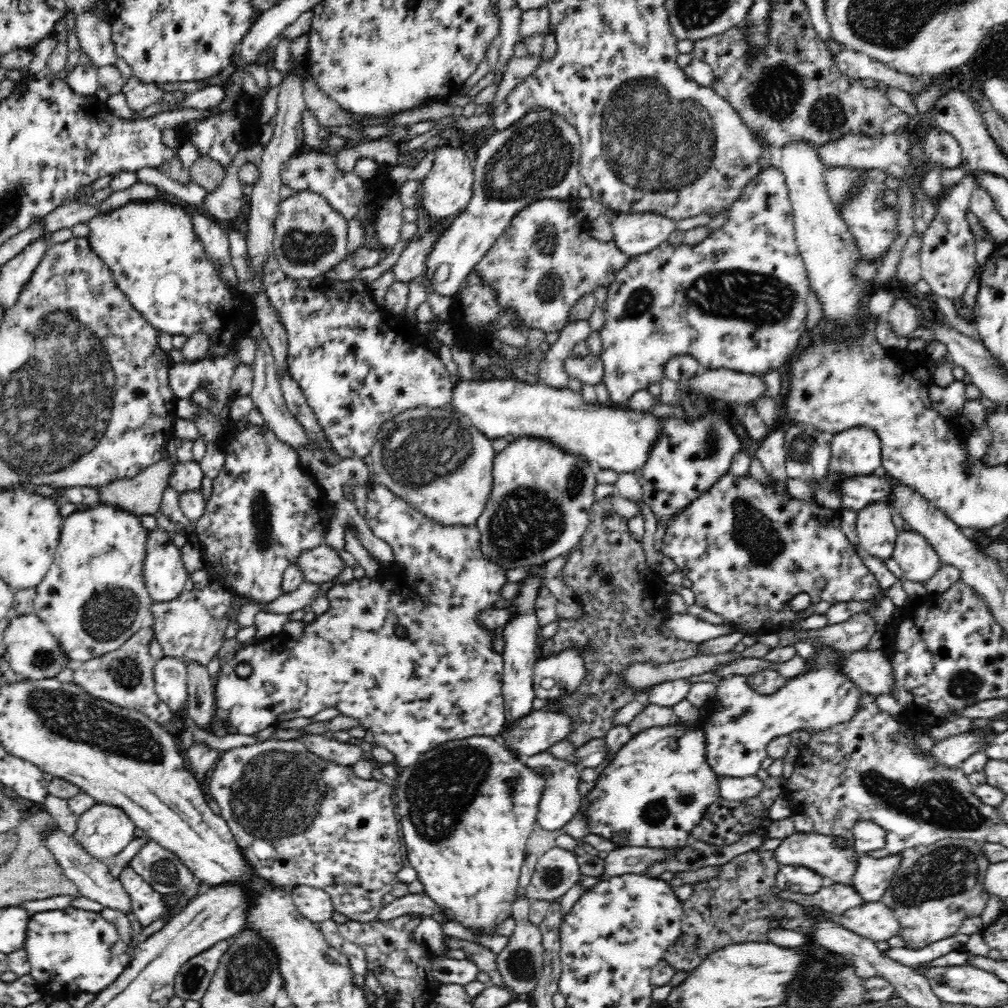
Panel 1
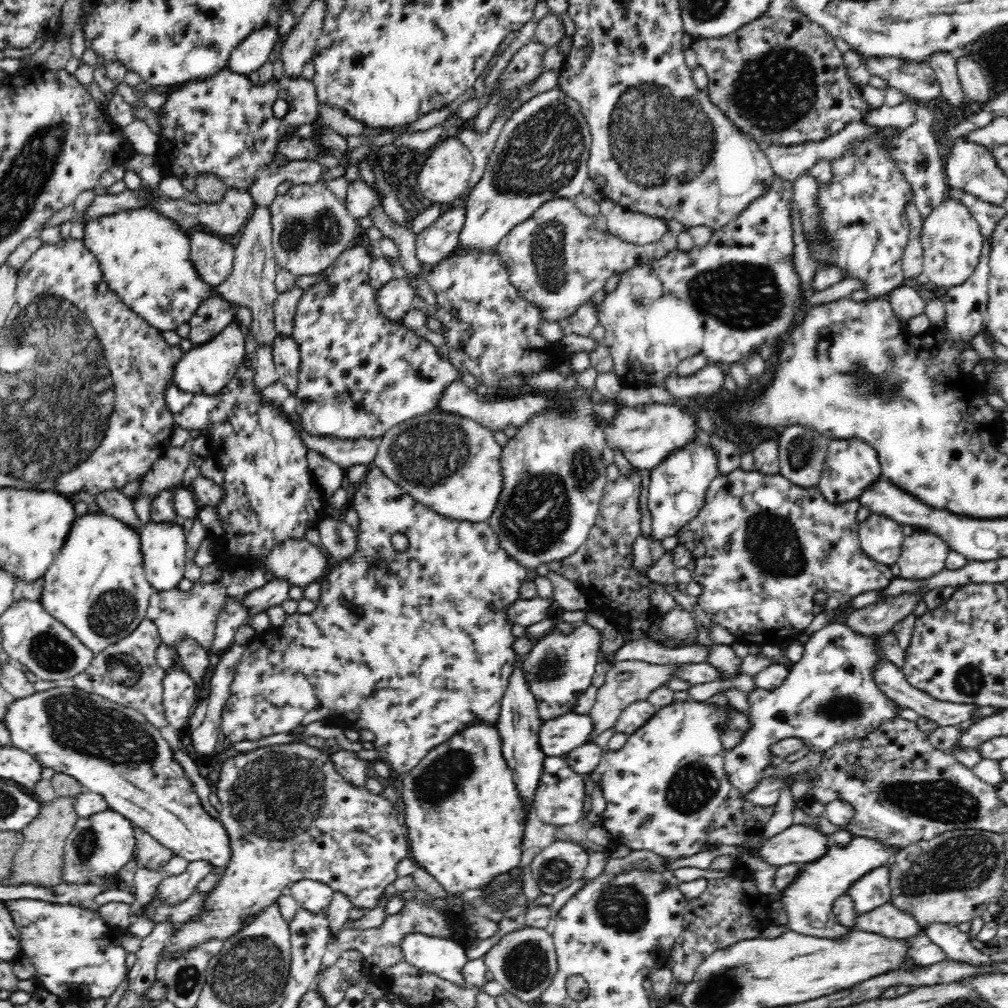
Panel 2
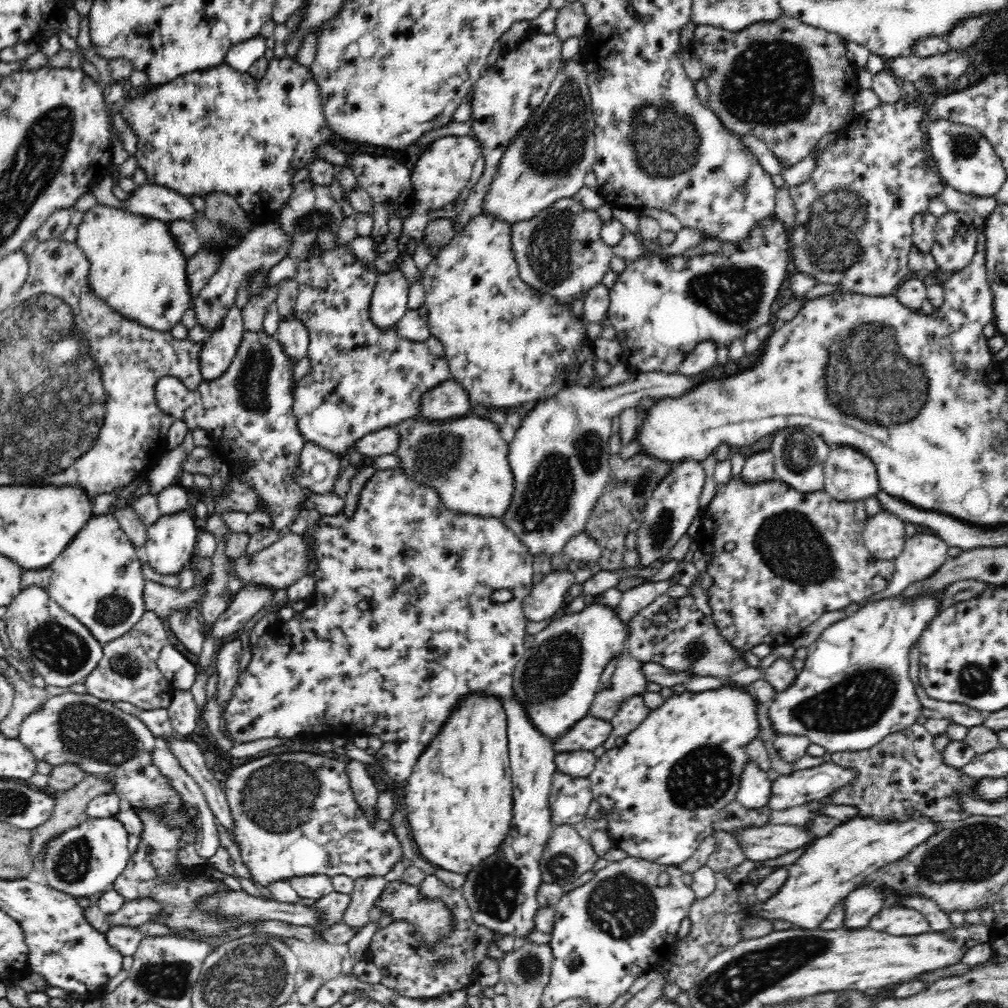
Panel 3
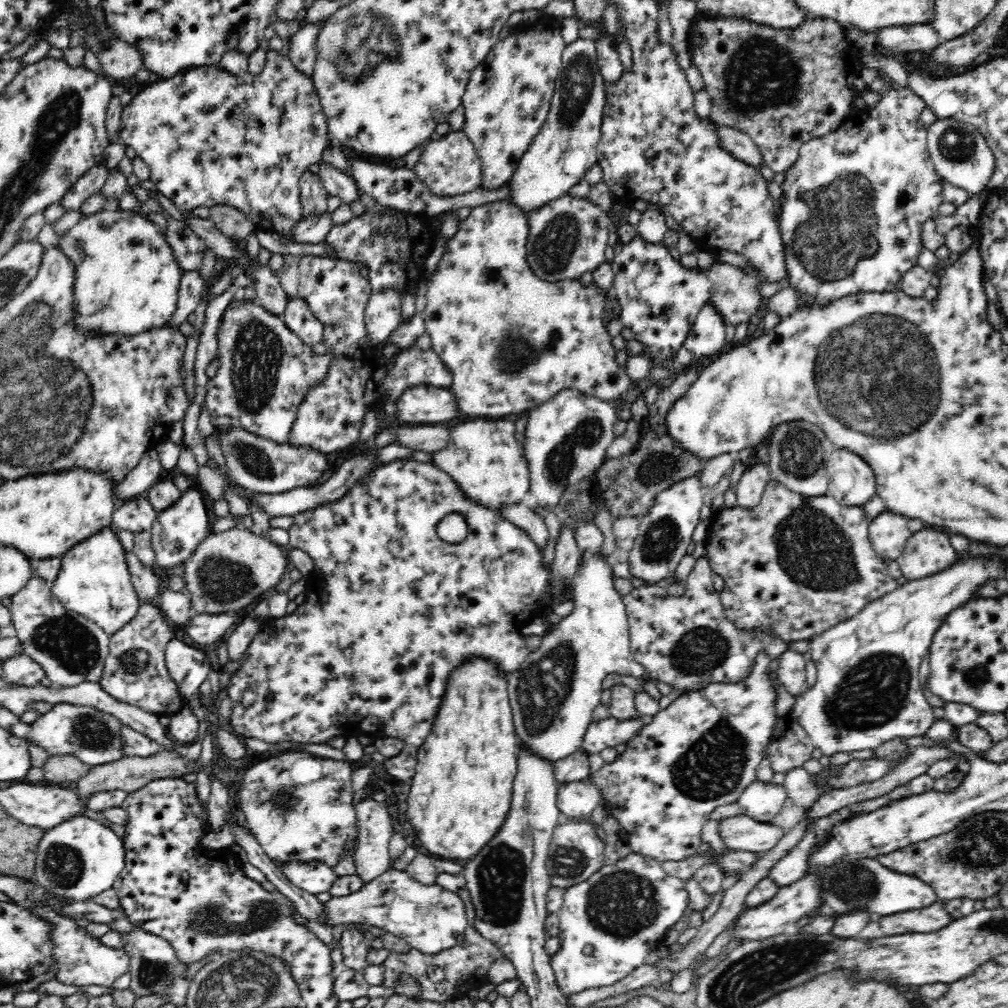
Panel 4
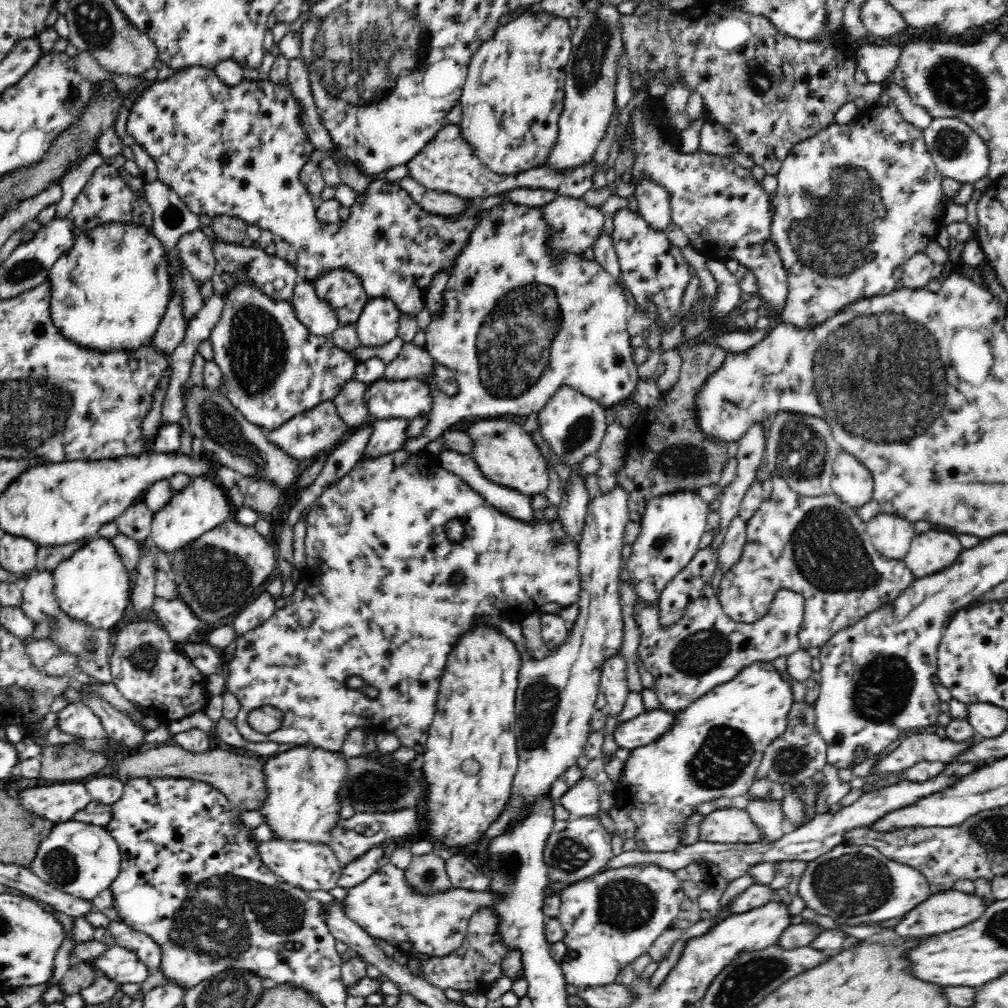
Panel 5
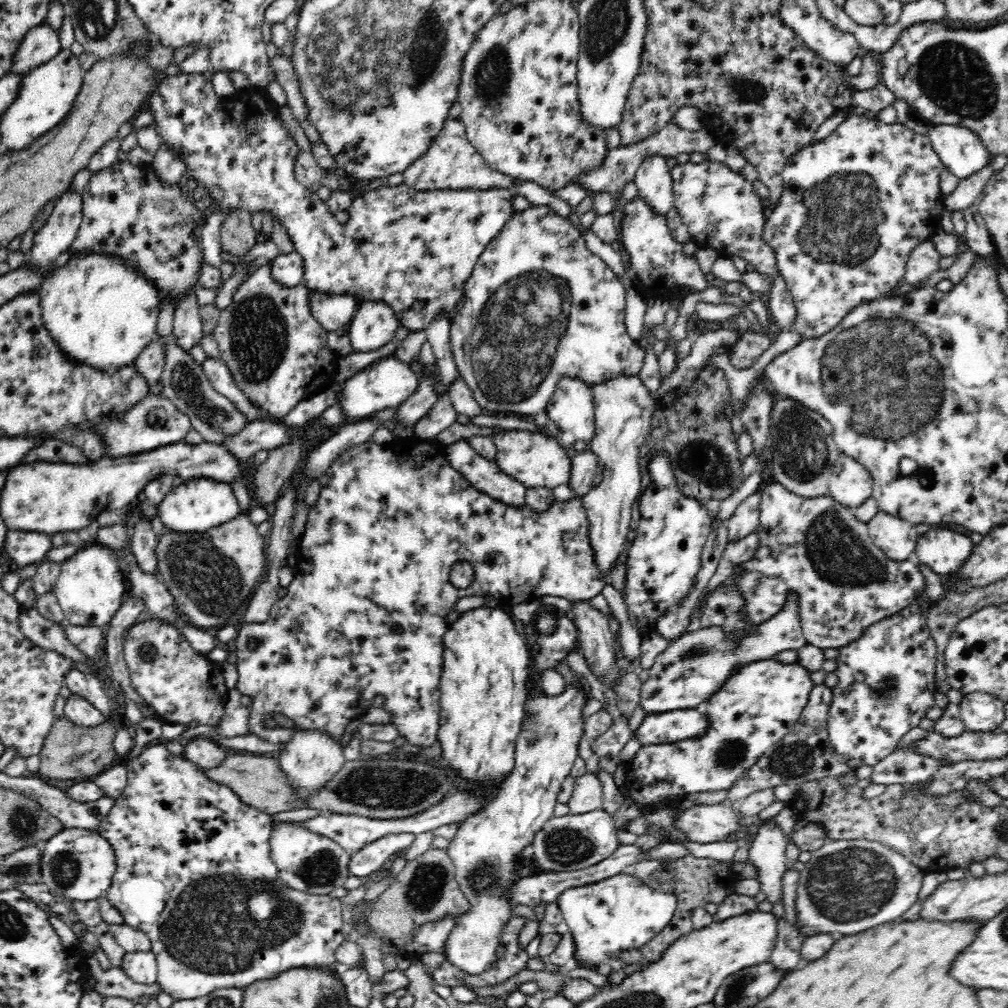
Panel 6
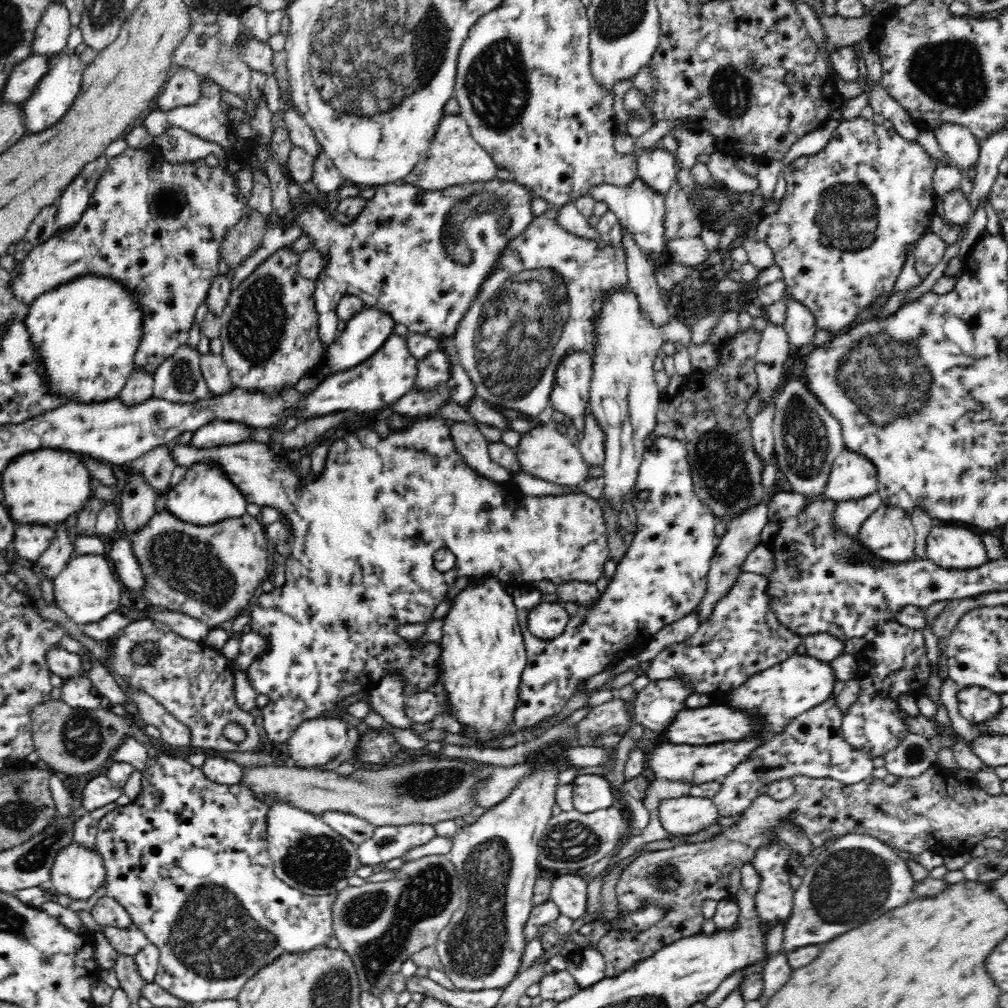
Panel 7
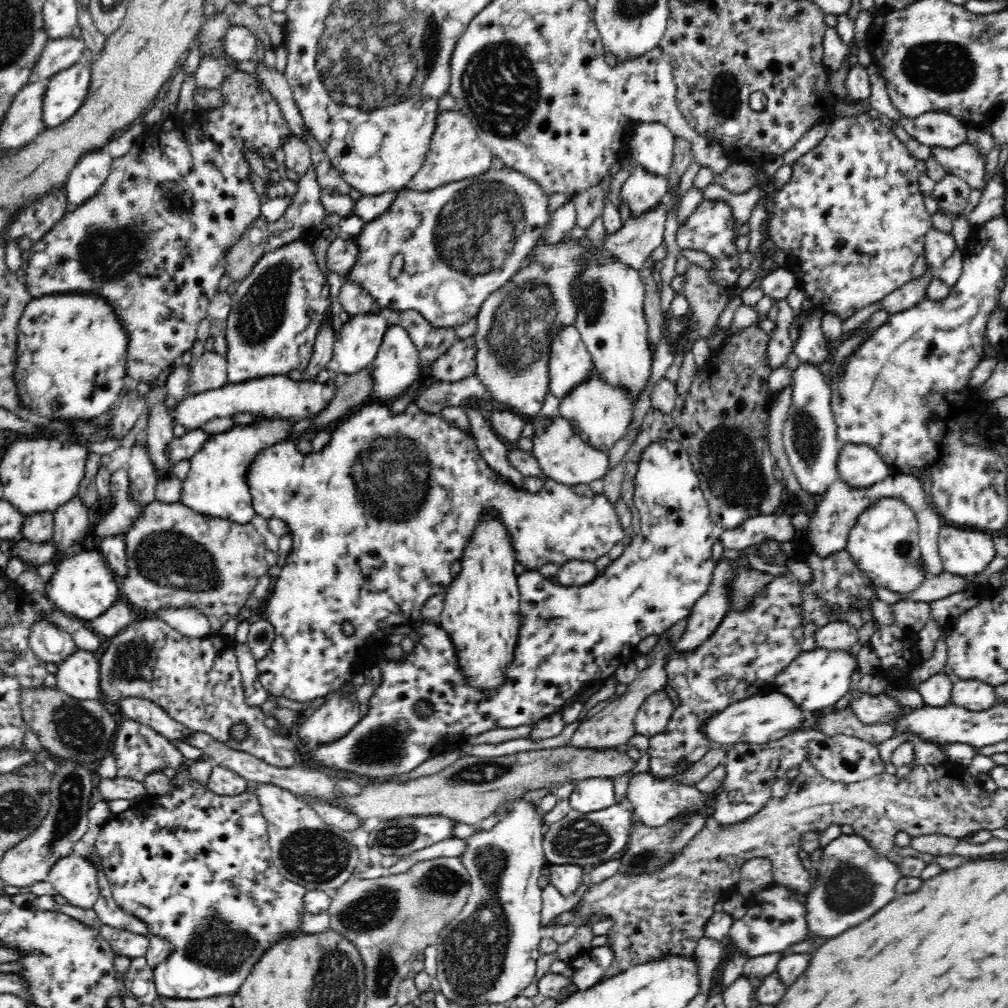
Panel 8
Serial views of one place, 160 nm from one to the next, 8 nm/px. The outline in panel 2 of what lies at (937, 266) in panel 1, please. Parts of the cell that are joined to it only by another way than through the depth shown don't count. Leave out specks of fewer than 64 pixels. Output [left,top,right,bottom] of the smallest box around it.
[919,195,985,292]

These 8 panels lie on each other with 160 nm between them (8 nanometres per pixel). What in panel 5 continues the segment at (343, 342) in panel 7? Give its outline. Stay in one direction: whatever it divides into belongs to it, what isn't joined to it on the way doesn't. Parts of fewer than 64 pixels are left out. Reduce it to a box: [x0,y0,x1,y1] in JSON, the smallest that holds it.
[356,298,400,347]

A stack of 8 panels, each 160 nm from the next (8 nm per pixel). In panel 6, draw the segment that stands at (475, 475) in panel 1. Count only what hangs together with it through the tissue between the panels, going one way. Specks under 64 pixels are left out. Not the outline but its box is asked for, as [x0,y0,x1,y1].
[488,426,572,488]

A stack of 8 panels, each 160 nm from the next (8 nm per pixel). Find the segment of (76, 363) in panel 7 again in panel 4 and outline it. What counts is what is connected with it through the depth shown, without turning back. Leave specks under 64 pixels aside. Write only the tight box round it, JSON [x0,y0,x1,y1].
[58,207,183,337]

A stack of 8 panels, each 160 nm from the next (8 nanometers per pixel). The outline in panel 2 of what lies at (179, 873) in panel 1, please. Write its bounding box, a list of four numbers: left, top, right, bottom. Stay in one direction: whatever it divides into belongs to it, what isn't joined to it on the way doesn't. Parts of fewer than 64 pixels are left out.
[134,828,174,872]

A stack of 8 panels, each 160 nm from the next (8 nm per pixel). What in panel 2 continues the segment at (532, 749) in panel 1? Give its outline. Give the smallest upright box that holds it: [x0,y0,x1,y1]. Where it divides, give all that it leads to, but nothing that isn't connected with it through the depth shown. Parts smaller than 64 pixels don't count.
[538,712,592,756]

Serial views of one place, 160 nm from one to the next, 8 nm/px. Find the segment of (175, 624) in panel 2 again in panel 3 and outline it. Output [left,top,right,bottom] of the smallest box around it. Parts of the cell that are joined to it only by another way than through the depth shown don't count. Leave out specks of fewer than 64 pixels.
[143,578,205,621]

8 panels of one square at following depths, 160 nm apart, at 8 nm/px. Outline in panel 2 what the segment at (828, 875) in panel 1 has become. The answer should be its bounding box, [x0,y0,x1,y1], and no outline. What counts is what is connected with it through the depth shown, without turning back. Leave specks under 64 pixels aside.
[754,824,832,867]

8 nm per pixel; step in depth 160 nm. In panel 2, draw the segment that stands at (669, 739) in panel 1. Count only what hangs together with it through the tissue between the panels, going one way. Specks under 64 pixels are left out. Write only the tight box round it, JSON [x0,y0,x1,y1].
[584,699,734,859]

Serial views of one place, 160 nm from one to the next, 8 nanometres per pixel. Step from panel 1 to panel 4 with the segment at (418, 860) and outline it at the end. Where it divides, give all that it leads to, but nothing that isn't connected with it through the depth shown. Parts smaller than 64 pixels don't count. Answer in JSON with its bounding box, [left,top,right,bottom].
[406,657,519,864]

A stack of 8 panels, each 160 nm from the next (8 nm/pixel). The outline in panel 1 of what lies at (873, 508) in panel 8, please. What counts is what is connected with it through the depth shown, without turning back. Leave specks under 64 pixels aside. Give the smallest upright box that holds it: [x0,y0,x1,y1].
[855,500,898,562]

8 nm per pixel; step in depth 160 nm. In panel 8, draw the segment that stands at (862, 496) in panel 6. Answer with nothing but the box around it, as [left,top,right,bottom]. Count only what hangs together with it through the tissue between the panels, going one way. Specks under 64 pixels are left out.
[837,444,889,488]

